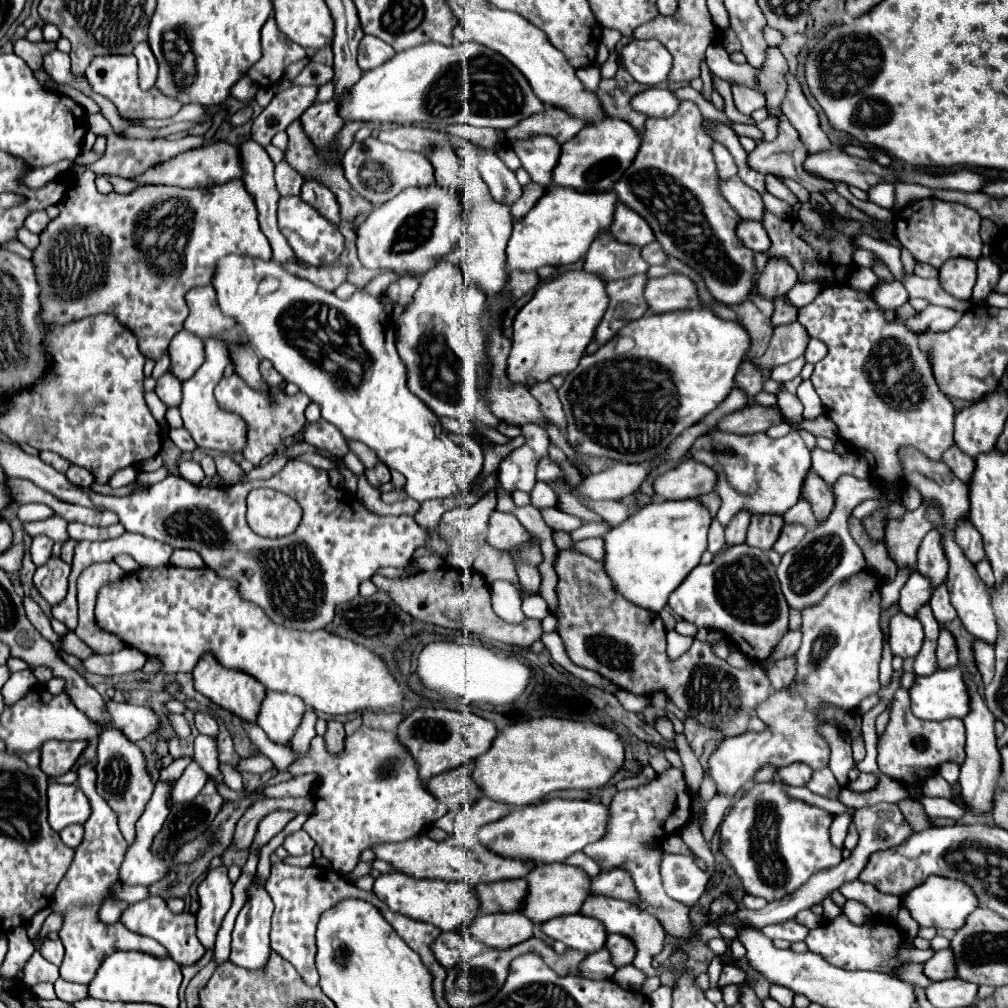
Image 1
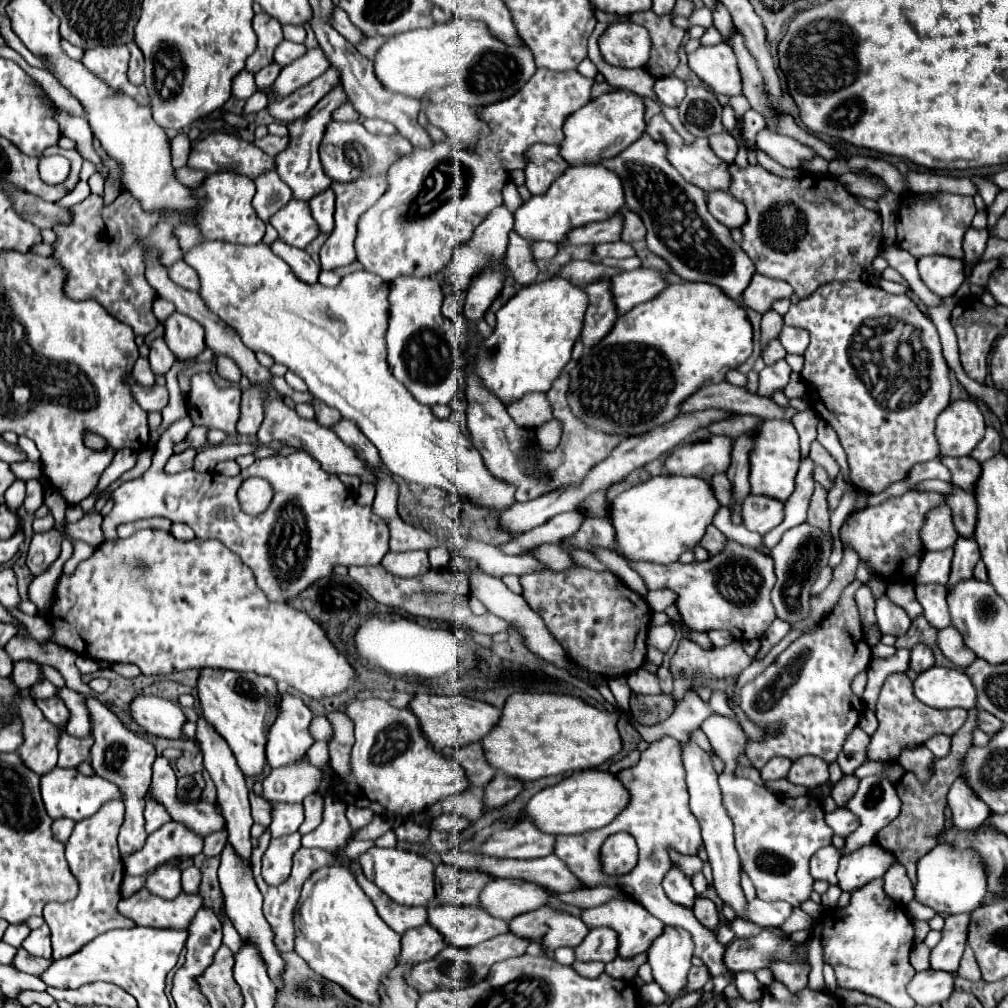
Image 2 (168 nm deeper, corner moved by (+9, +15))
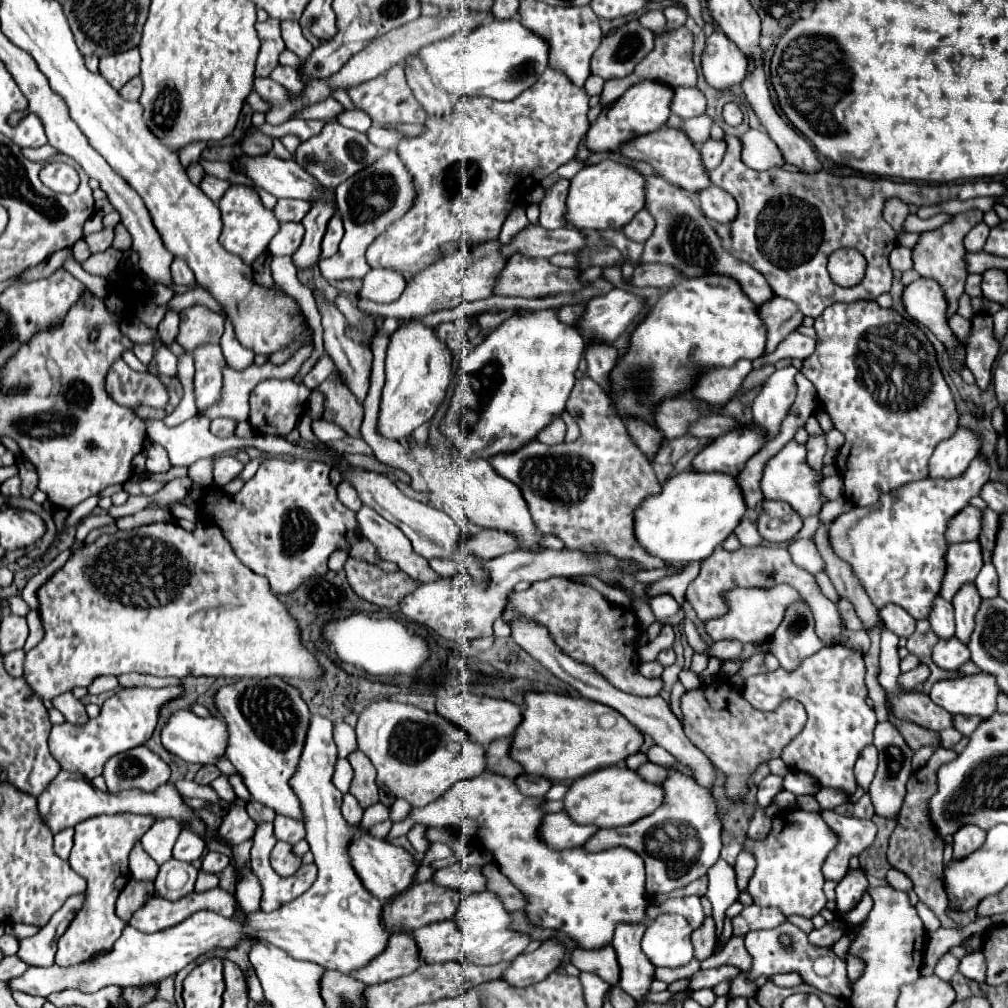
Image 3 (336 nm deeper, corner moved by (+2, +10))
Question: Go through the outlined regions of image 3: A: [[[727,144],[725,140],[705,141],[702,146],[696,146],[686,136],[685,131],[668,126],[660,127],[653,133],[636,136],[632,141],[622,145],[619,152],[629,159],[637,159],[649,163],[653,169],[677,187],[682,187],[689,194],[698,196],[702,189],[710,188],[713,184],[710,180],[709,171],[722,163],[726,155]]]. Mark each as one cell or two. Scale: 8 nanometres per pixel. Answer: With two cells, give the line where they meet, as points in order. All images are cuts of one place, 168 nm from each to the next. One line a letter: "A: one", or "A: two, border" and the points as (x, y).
A: two, border (699, 146), (701, 161), (709, 170)

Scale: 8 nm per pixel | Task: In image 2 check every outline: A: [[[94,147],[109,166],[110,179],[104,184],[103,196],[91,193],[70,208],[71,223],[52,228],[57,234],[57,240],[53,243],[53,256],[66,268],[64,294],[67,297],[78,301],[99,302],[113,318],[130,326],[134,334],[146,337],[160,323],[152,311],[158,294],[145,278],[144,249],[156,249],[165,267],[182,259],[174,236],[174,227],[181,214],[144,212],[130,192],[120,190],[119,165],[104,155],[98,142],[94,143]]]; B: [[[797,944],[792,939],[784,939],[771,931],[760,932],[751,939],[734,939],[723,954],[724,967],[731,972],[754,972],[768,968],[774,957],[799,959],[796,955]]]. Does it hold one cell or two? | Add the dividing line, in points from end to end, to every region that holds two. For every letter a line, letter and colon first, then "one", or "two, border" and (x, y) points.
A: two, border (121, 190), (110, 204), (105, 204), (102, 201), (102, 196)
B: one

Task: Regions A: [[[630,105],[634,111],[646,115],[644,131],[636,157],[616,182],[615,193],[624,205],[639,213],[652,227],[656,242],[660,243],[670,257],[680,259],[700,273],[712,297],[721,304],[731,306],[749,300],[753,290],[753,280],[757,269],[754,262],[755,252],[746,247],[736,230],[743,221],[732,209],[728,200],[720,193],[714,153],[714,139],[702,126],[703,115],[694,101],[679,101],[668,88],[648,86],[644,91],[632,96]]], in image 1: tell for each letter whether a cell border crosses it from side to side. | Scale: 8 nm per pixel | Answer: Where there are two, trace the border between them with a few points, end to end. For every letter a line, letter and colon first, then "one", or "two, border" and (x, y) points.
A: two, border (679, 101), (671, 114), (647, 118)

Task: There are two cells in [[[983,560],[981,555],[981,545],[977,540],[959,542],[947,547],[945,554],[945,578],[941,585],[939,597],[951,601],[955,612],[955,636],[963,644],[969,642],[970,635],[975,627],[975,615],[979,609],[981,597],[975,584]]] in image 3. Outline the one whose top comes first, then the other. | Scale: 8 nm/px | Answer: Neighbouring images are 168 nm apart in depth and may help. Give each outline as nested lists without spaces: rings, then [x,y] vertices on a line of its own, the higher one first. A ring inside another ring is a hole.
[[[977,540],[949,545],[945,554],[945,578],[939,597],[953,601],[954,594],[963,584],[975,582],[981,567],[981,545]]]
[[[975,582],[963,584],[951,602],[955,612],[955,636],[963,644],[967,644],[973,633],[975,615],[981,602]]]

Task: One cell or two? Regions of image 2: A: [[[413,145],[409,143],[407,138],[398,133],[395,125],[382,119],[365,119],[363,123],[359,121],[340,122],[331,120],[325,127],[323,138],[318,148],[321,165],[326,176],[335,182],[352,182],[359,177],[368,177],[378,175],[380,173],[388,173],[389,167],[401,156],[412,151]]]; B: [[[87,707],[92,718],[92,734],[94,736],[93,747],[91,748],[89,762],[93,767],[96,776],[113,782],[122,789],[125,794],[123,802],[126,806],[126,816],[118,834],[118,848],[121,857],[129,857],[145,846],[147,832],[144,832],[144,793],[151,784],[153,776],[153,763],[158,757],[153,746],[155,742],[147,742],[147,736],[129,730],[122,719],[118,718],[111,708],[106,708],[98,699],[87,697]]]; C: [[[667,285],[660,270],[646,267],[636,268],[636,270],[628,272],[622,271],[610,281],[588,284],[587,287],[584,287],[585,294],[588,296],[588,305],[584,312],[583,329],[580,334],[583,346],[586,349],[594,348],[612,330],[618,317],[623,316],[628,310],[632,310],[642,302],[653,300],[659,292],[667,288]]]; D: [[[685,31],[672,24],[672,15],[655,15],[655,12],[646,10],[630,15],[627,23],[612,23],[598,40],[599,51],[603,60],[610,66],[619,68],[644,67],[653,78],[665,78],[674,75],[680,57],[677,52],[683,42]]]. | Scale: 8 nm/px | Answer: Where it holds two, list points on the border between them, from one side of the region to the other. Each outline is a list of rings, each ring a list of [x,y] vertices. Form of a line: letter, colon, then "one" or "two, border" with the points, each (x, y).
A: two, border (363, 123), (362, 125), (371, 133), (397, 133)
B: one
C: two, border (610, 281), (609, 290), (618, 316)
D: two, border (629, 21), (639, 23), (649, 34), (650, 50), (644, 67)

